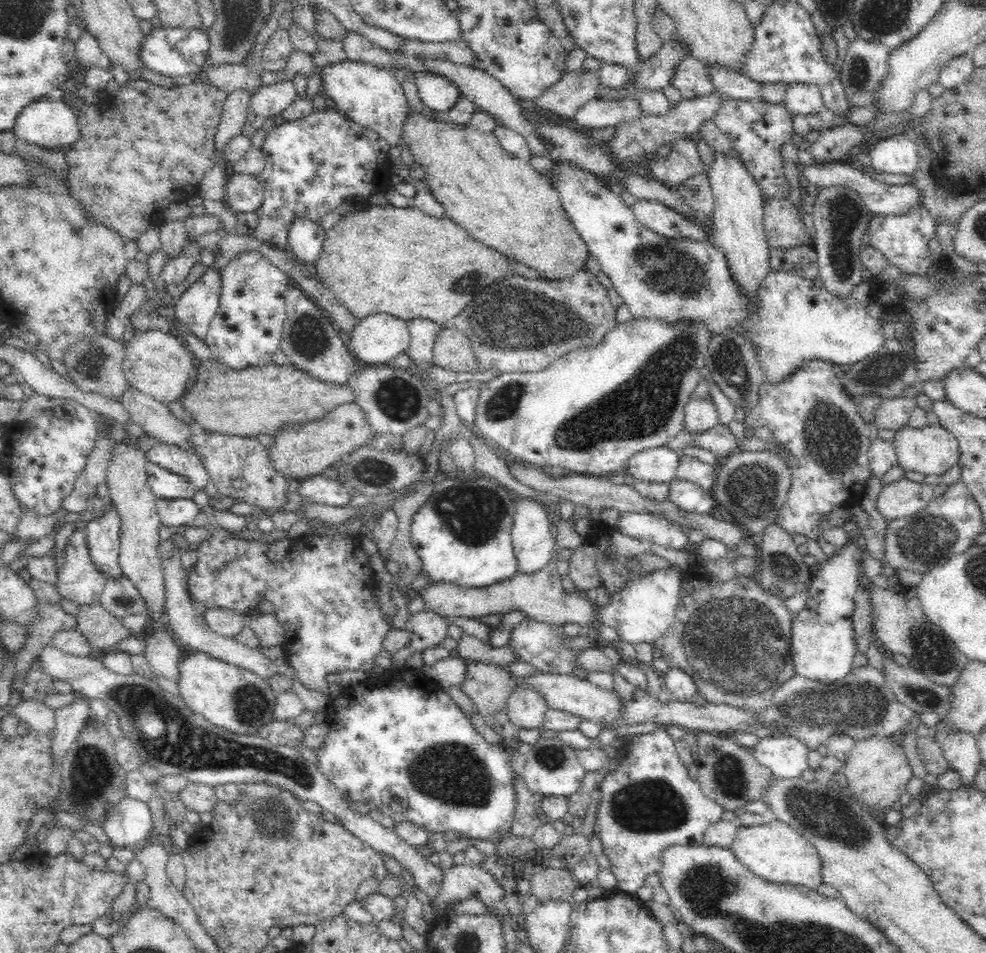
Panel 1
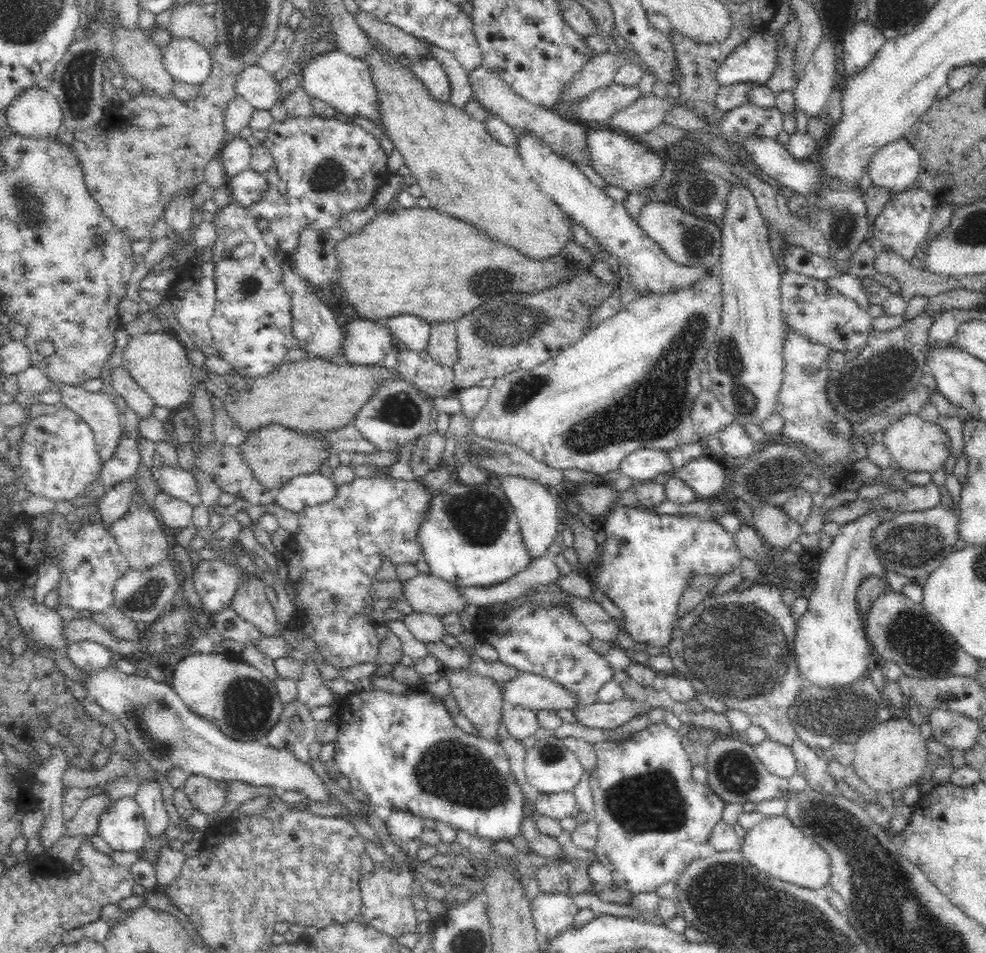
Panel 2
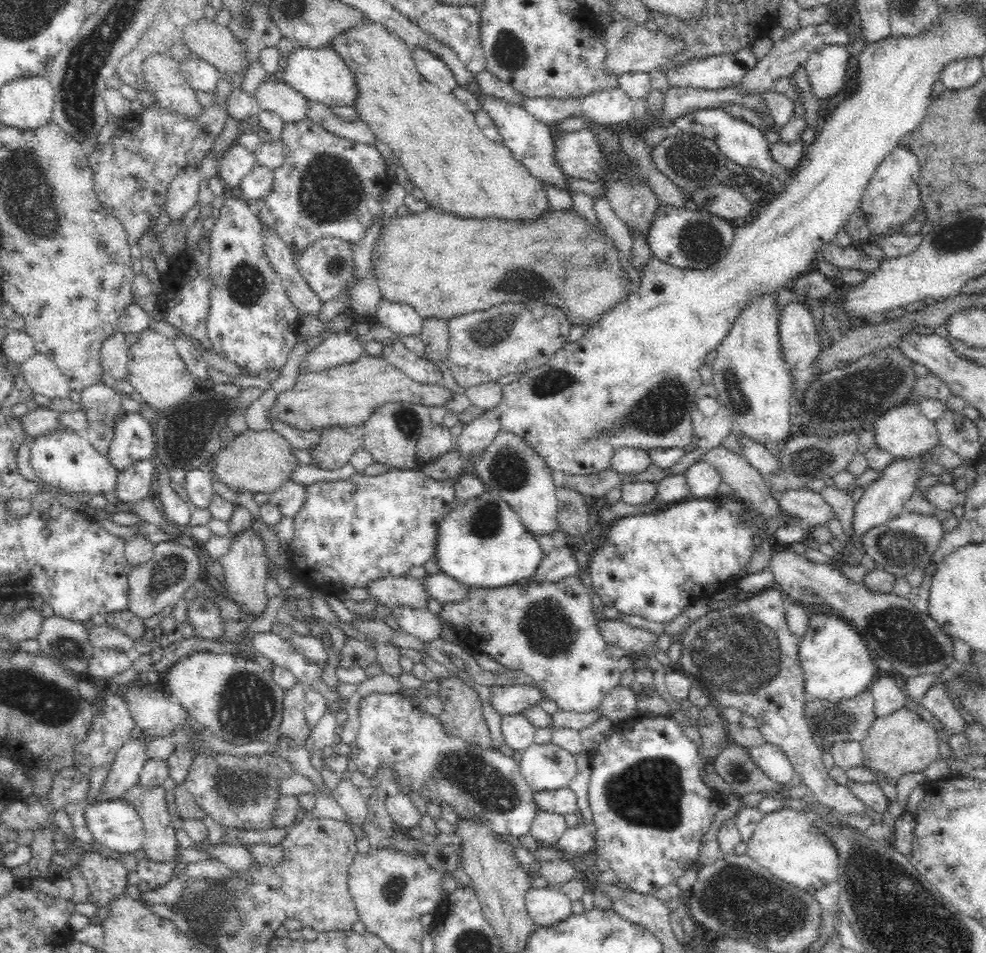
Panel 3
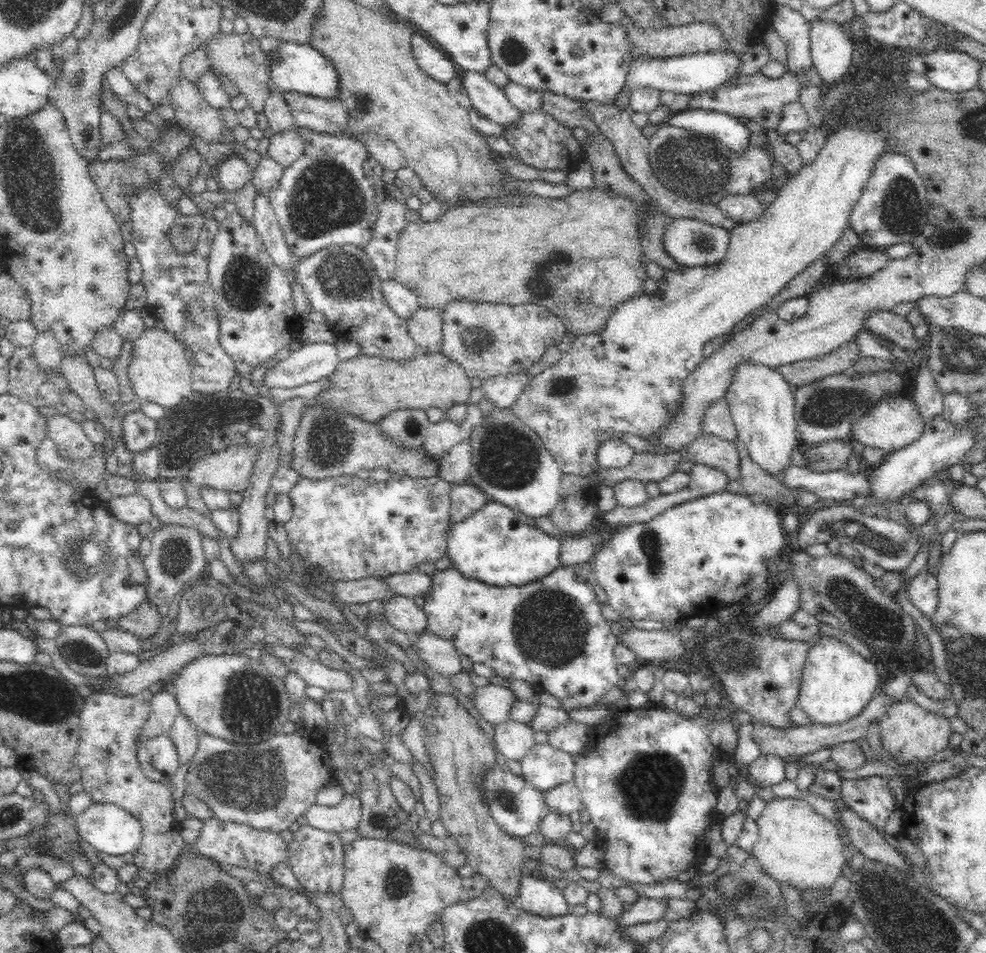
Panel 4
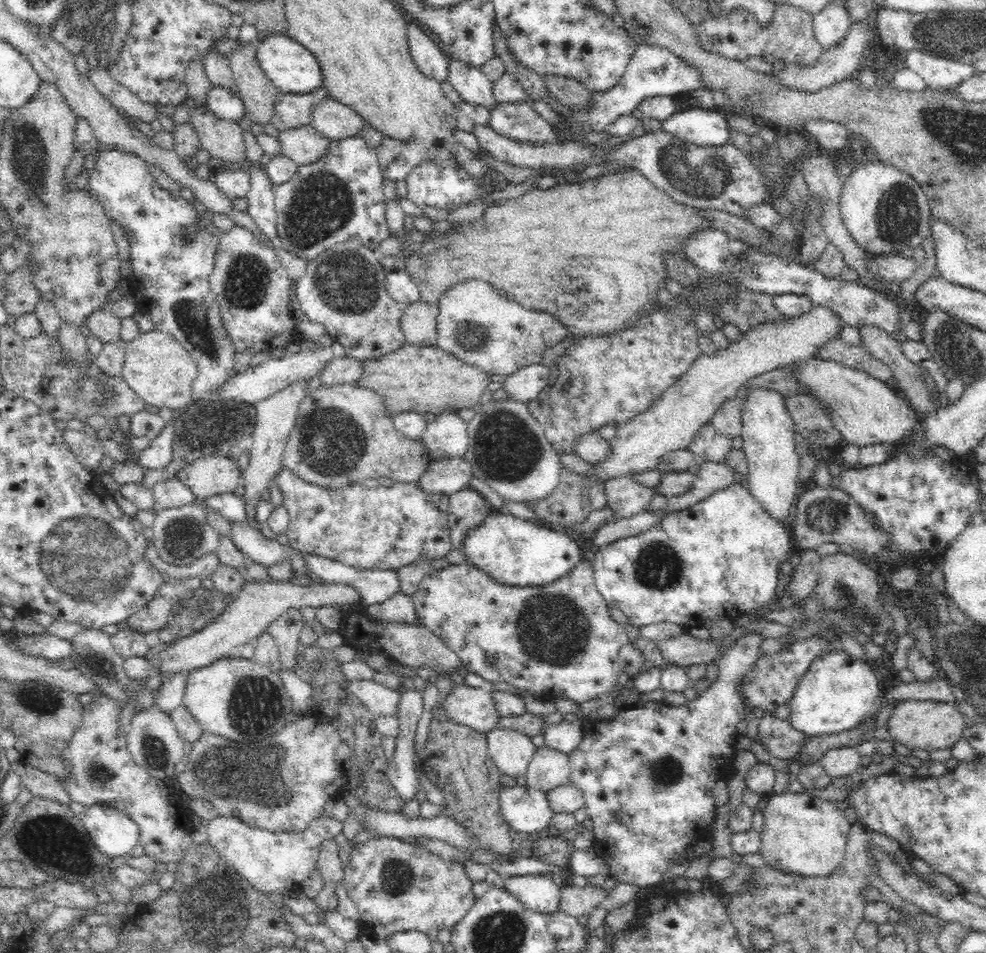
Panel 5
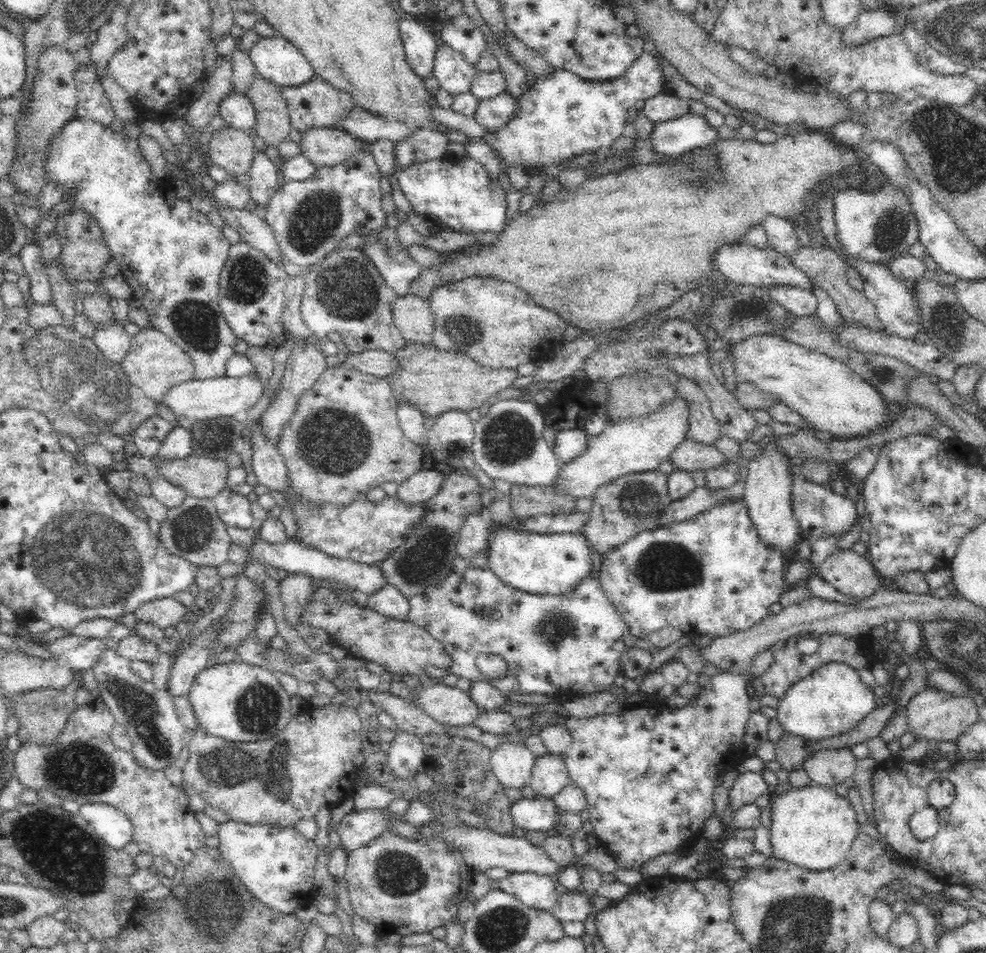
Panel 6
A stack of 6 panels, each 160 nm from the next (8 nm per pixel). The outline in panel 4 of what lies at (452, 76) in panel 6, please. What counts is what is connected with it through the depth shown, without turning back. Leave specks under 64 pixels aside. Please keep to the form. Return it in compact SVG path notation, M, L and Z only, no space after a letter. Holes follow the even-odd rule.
M464 70L463 75L461 82L464 89L466 89L466 93L468 93L468 97L470 97L471 107L474 110L477 110L492 122L500 123L503 128L520 120L520 111L510 104L508 97L504 94L504 89L490 82L484 73L474 70Z

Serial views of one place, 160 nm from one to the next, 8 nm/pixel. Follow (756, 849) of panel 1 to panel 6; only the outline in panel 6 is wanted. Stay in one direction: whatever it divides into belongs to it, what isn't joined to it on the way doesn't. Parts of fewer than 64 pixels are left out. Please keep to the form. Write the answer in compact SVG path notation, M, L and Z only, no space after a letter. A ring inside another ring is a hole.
M811 784L788 790L772 798L771 806L773 857L808 870L828 870L842 862L860 833L856 811L834 787Z

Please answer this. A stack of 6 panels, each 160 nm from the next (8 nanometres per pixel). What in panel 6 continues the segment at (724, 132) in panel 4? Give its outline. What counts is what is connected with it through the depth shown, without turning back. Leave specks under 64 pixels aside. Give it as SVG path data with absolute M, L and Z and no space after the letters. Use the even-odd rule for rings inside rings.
M682 115L654 124L650 147L662 156L678 156L718 142L716 129L700 115Z

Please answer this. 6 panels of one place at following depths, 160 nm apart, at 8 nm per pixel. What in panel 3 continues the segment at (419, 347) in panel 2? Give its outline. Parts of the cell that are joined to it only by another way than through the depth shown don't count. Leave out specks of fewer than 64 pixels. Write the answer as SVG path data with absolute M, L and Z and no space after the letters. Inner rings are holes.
M386 300L379 303L375 318L376 322L402 336L402 339L408 339L412 334L417 336L423 324L423 318L409 305Z

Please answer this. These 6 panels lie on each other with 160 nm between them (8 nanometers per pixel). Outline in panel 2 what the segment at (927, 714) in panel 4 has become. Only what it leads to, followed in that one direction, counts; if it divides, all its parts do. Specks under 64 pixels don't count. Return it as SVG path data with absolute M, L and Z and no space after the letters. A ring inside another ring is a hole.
M905 715L893 716L865 732L853 745L854 762L849 769L876 793L898 795L903 789L923 779L929 767L928 738L920 733L918 723Z

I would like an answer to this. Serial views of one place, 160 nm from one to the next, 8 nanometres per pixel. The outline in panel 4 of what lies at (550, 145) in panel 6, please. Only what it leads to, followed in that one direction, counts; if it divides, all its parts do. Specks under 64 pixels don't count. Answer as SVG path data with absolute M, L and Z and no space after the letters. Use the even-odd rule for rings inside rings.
M709 52L668 56L668 58L656 58L655 56L646 58L638 54L636 58L630 60L624 87L616 94L616 98L612 103L614 107L626 110L630 106L629 102L633 90L642 88L687 94L689 96L698 92L710 92L727 83L734 72L738 70L738 66L740 66L740 55L735 53Z

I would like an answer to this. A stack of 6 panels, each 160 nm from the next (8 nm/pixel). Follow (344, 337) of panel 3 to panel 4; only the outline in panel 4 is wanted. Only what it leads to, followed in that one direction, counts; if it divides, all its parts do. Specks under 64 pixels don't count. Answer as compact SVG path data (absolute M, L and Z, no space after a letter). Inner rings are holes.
M333 343L302 344L288 358L265 370L261 384L270 389L293 389L331 376L339 364Z

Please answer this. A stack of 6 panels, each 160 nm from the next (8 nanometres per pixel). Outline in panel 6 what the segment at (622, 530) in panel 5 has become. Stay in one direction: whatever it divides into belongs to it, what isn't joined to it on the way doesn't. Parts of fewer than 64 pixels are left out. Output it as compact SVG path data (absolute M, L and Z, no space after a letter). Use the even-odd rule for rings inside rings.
M742 481L735 482L728 488L718 488L718 490L706 486L696 486L688 496L672 501L671 505L662 511L659 526L668 526L673 522L688 520L688 518L708 510L711 506L742 499L744 493L745 483Z

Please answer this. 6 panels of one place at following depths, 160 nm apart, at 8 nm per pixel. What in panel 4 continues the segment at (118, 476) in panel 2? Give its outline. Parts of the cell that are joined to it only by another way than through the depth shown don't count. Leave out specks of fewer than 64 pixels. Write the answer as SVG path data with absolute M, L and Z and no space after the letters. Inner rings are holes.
M141 410L125 412L122 425L124 425L123 441L128 450L138 453L155 444L159 428L157 421L145 416Z

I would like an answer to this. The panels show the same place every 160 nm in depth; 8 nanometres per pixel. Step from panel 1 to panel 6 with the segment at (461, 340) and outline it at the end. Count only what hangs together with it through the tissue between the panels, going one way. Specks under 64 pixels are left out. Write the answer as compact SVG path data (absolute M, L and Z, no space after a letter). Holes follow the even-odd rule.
M408 294L391 303L394 325L407 342L432 343L435 319L428 299Z

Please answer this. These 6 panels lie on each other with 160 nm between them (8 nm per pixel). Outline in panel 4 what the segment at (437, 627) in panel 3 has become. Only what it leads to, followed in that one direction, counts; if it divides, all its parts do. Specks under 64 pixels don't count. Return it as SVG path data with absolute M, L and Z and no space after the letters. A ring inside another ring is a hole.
M394 595L384 600L382 605L384 612L380 617L400 632L420 634L428 629L426 613L414 603L412 597Z

